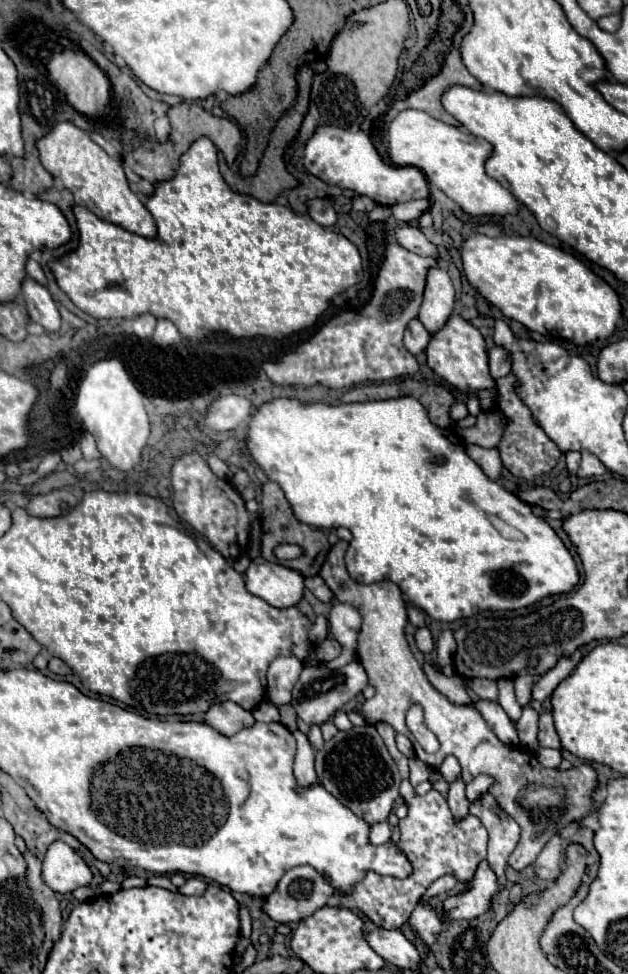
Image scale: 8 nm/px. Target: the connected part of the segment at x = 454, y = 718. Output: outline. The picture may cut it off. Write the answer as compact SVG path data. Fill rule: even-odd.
M339 540L319 576L329 584L329 588L335 592L335 598L339 602L347 602L355 606L363 618L363 626L359 632L359 648L357 656L359 662L363 664L369 684L375 686L377 694L369 700L365 700L361 708L361 716L367 724L375 726L379 722L391 724L399 734L405 734L413 746L415 754L419 760L423 760L429 768L439 768L445 756L455 756L463 768L463 780L469 784L473 778L479 774L491 776L495 782L489 786L489 794L497 800L497 804L519 824L521 828L521 840L513 854L509 856L509 866L517 872L525 870L531 866L543 846L549 842L553 834L557 834L557 822L563 818L565 808L567 808L567 790L563 786L547 786L547 784L535 784L535 782L525 782L525 780L537 780L533 778L533 772L541 770L537 758L533 752L525 748L509 748L507 744L501 744L493 730L485 724L481 714L471 706L471 704L451 704L447 696L437 692L431 682L427 680L421 664L415 660L407 638L405 638L405 626L407 626L407 606L403 602L401 590L397 584L383 580L379 584L359 584L353 582L347 574L345 568L345 552L347 552L347 542ZM413 704L421 704L425 710L425 726L437 736L441 748L437 754L427 754L413 738L413 734L407 730L405 724L405 714Z

